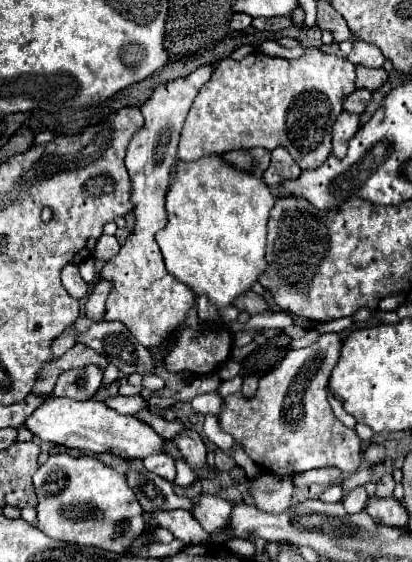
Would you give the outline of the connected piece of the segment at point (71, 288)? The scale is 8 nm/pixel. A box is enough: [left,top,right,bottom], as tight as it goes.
[61,264,87,298]

